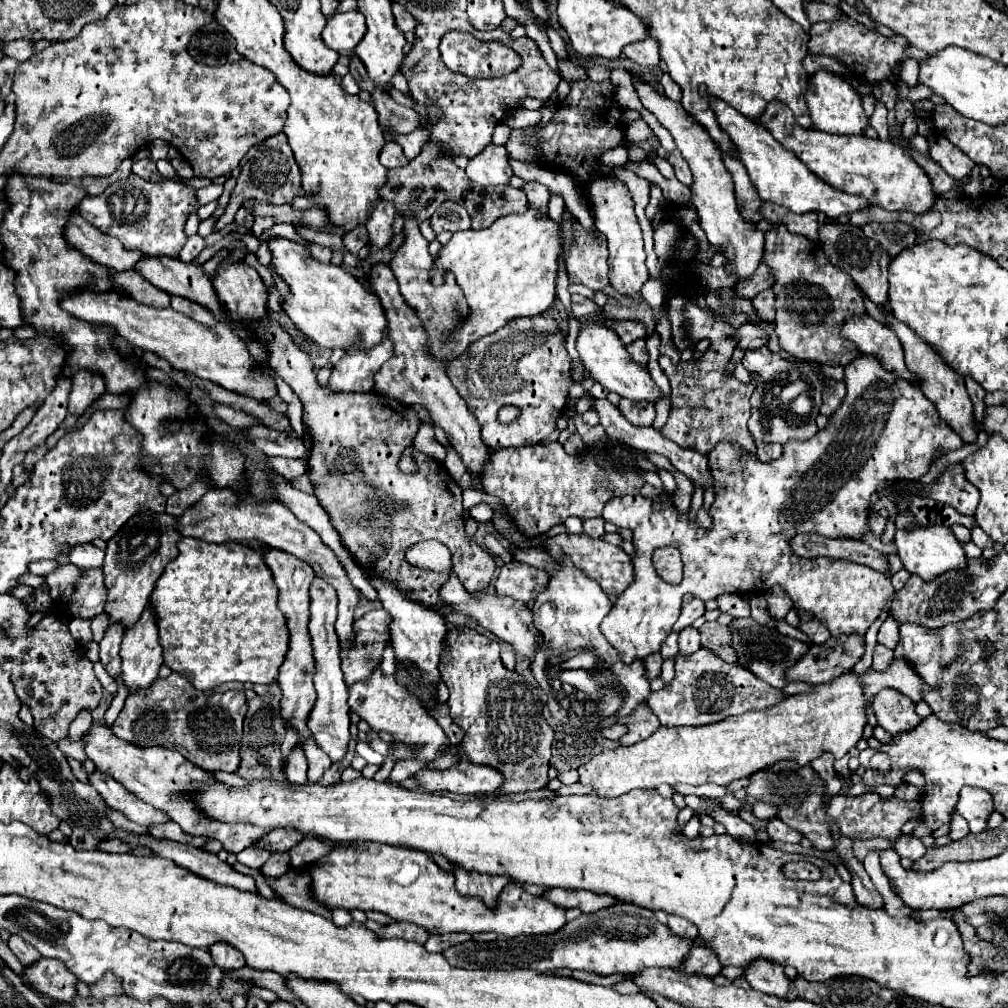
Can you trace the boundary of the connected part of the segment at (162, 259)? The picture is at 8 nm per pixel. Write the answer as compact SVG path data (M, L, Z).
M144 256L136 262L134 270L140 272L142 278L156 288L172 296L178 294L188 300L194 300L212 310L220 322L226 322L224 312L220 310L220 302L216 298L216 290L202 272L202 266L184 264L178 258L168 256Z

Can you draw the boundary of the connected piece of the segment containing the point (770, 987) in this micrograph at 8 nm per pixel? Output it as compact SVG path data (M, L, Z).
M752 962L752 966L748 966L748 970L744 972L744 978L754 990L780 998L784 998L790 992L790 984L792 984L786 978L784 968L770 962Z

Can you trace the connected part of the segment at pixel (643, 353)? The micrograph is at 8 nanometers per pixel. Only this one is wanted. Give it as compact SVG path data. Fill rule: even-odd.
M636 340L636 342L628 344L626 350L628 350L628 354L632 356L632 360L634 360L636 364L648 368L648 358L650 358L650 356L648 356L648 350L646 350L646 340Z

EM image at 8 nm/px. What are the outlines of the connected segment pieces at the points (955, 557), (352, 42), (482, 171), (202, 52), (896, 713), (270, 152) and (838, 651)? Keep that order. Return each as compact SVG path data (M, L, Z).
M940 524L914 526L910 530L906 530L906 528L896 530L896 548L898 548L898 556L904 564L904 568L912 574L918 574L924 580L932 580L938 574L948 572L948 570L964 568L964 562L966 562L966 554L962 550L962 546L958 544L956 536L952 534L952 530L946 526L940 526Z
M358 10L344 14L334 14L328 18L326 28L322 30L322 40L328 48L336 52L352 52L354 46L364 38L366 22Z
M490 144L468 162L466 174L472 182L480 186L498 186L508 184L514 172L508 162L506 148Z
M216 22L204 26L198 34L192 36L188 52L192 54L192 58L196 58L196 62L208 66L228 64L242 58L242 54L236 52L232 36Z
M894 688L880 690L872 700L878 724L892 736L898 732L912 730L922 718L914 712L914 704L908 696L896 692Z
M284 132L274 134L266 140L262 140L256 148L250 160L246 160L242 164L240 176L238 176L238 184L232 190L232 198L228 204L228 210L216 220L216 230L222 230L224 226L228 226L234 220L234 214L238 210L238 206L246 200L258 200L258 202L270 202L270 204L292 204L296 196L302 196L304 188L300 184L300 168L296 164L294 152L288 144L288 138Z
M850 634L848 638L828 638L820 646L812 646L800 662L796 662L788 672L792 682L824 684L840 676L842 672L854 668L854 664L864 654L864 638Z

